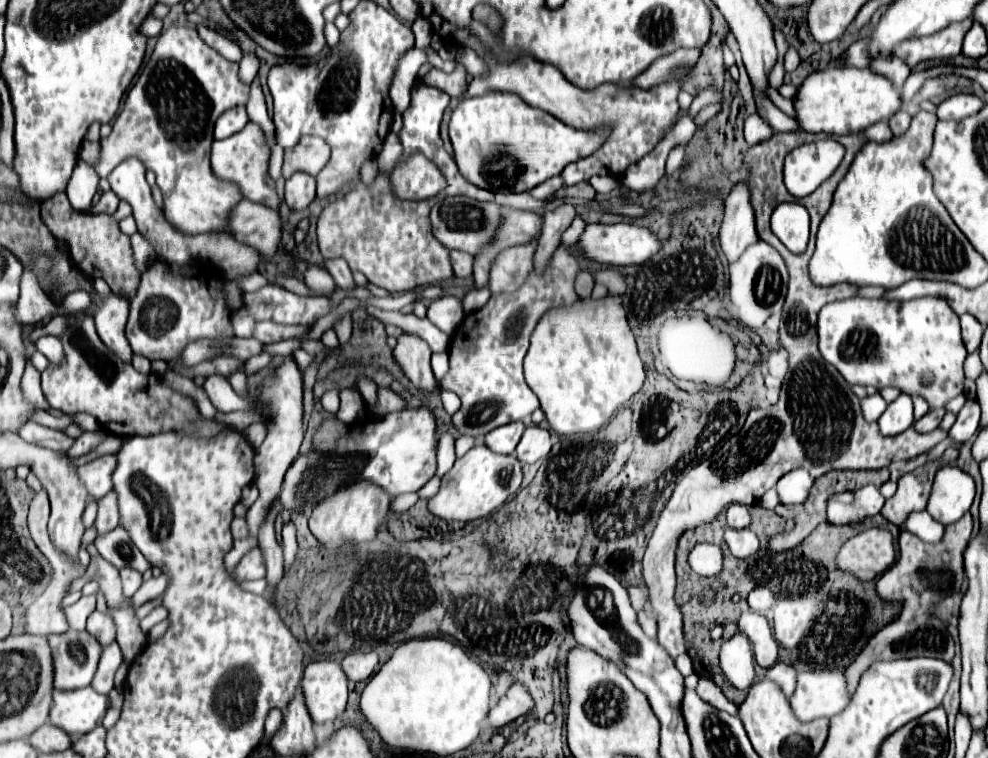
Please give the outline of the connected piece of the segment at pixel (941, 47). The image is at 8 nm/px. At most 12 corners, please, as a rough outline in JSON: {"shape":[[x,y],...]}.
{"shape":[[972,20],[932,38],[904,42],[896,56],[912,68],[922,60],[958,56]]}

